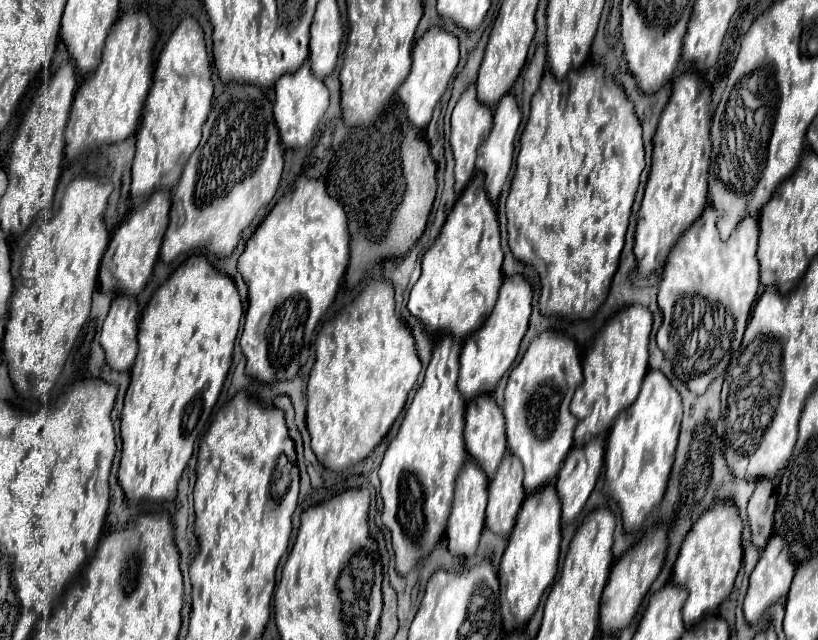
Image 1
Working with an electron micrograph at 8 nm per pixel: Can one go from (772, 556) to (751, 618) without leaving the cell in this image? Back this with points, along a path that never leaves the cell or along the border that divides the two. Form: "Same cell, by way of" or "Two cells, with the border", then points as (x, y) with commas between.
Same cell, by way of (767, 597)

